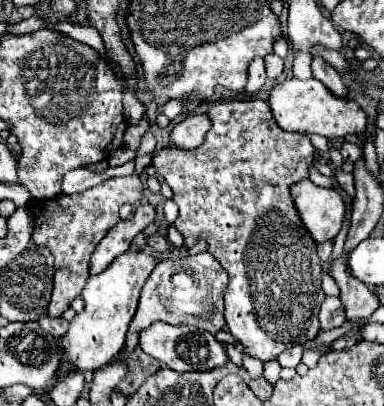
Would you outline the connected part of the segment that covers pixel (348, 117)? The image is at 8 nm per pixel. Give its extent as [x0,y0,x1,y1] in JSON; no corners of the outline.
[269,79,367,143]

